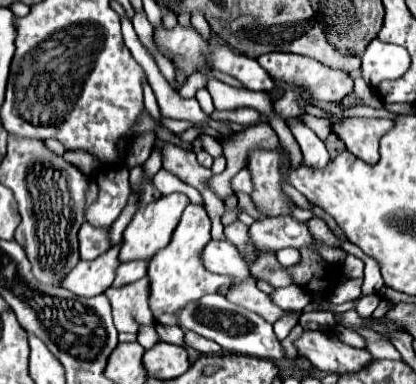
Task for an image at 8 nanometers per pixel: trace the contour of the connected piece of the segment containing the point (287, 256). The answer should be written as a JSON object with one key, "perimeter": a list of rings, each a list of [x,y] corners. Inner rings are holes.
{"perimeter":[[[287,247],[287,249],[277,251],[277,261],[279,261],[281,265],[285,265],[285,267],[293,267],[293,265],[299,265],[301,255],[299,255],[299,251],[297,251],[297,249]]]}

